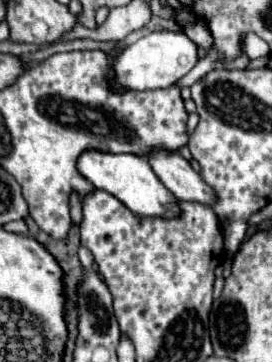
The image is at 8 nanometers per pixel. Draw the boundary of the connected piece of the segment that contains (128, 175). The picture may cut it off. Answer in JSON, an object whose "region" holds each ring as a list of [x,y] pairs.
{"region":[[[85,150],[77,158],[77,170],[83,178],[87,178],[95,188],[113,194],[121,200],[133,214],[137,216],[159,216],[173,218],[179,214],[175,204],[175,196],[163,186],[163,182],[155,176],[149,162],[137,154],[111,154],[103,150]]]}

